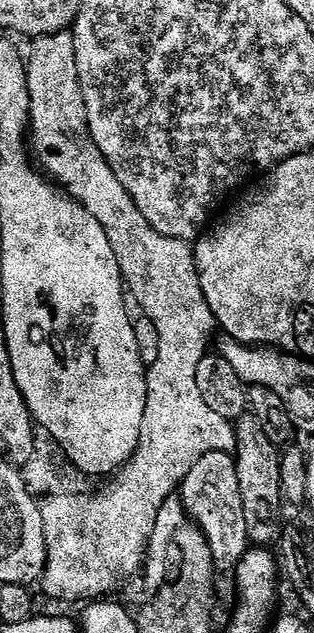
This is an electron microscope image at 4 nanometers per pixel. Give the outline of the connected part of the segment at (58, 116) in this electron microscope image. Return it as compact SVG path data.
M71 33L51 34L37 38L31 43L32 55L26 58L28 67L28 91L30 92L30 150L35 161L42 167L43 173L57 186L63 188L71 198L90 211L102 224L114 248L114 256L120 265L120 275L124 277L127 290L134 292L149 318L158 328L162 345L158 347L158 360L147 367L148 399L146 412L142 416L142 432L138 448L132 457L120 467L118 473L105 490L86 494L53 494L40 502L42 524L46 532L48 562L44 565L42 586L48 590L61 590L72 598L100 600L111 590L116 590L127 578L141 573L148 553L150 532L154 532L154 520L158 520L158 511L168 498L181 489L184 477L198 464L206 452L232 452L236 448L236 427L231 421L218 416L208 408L197 387L197 367L205 354L209 353L208 341L212 330L217 329L216 318L206 304L202 284L196 271L196 255L193 247L177 238L167 238L153 226L148 225L146 216L138 212L134 200L122 188L118 176L102 156L98 144L88 134L86 108L80 91L78 68L74 60L74 40Z

